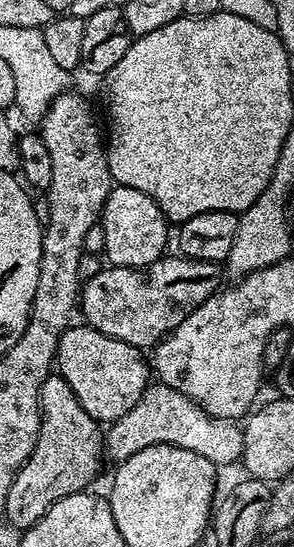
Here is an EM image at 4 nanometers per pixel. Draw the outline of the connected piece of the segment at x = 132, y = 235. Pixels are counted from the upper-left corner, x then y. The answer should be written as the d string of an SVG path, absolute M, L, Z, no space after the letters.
M115 185L107 196L103 208L101 224L105 229L105 245L102 256L108 266L120 265L126 269L146 269L164 256L167 245L167 228L169 222L163 212L149 199L149 195L141 195L141 191L133 191L133 187Z

